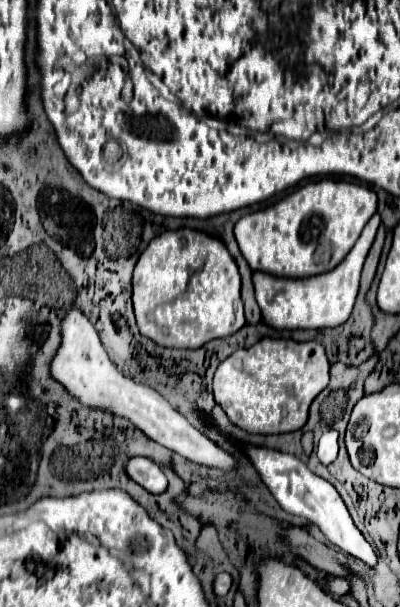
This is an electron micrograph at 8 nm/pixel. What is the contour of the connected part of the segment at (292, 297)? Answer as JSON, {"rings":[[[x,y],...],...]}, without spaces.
{"rings":[[[375,214],[363,228],[357,244],[351,248],[347,258],[327,274],[293,280],[293,278],[277,278],[265,272],[255,272],[253,274],[255,300],[261,308],[263,322],[275,330],[309,330],[309,328],[321,330],[321,328],[341,326],[353,310],[357,290],[359,290],[359,274],[367,258],[367,252],[375,240],[379,224],[381,224],[381,218],[379,214]]]}

